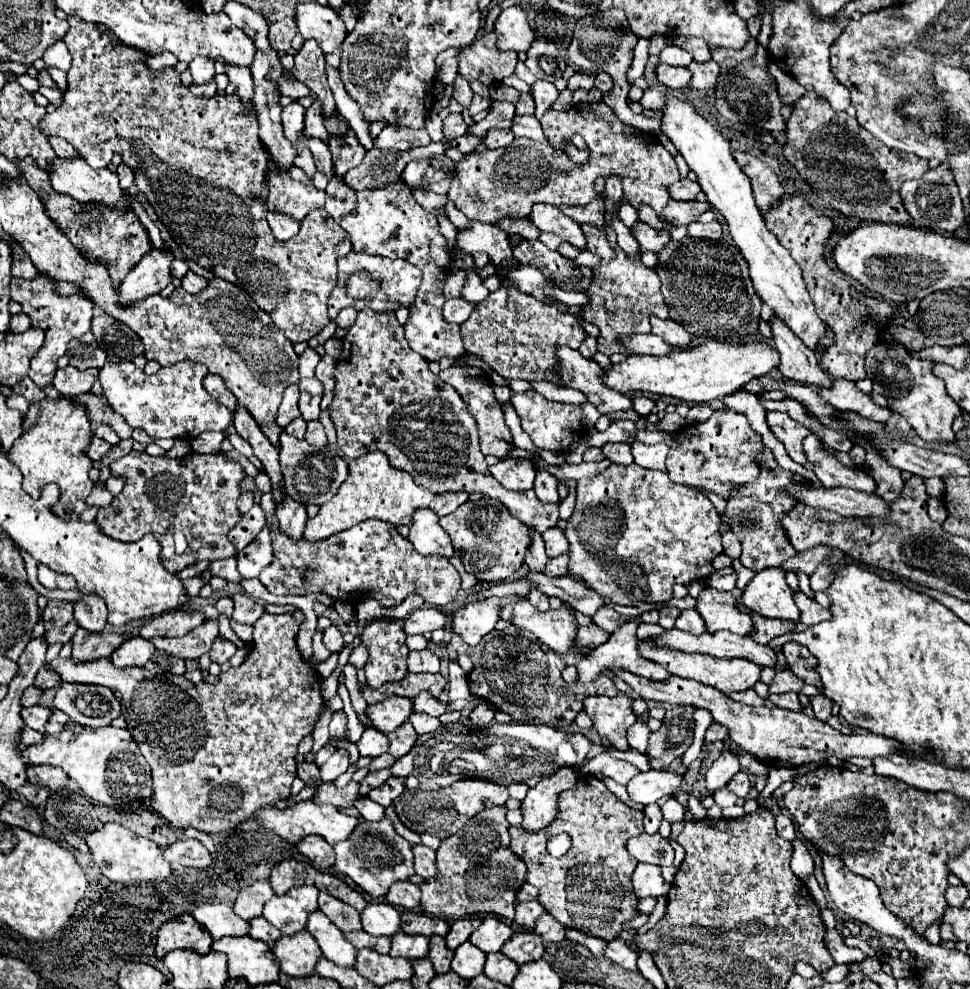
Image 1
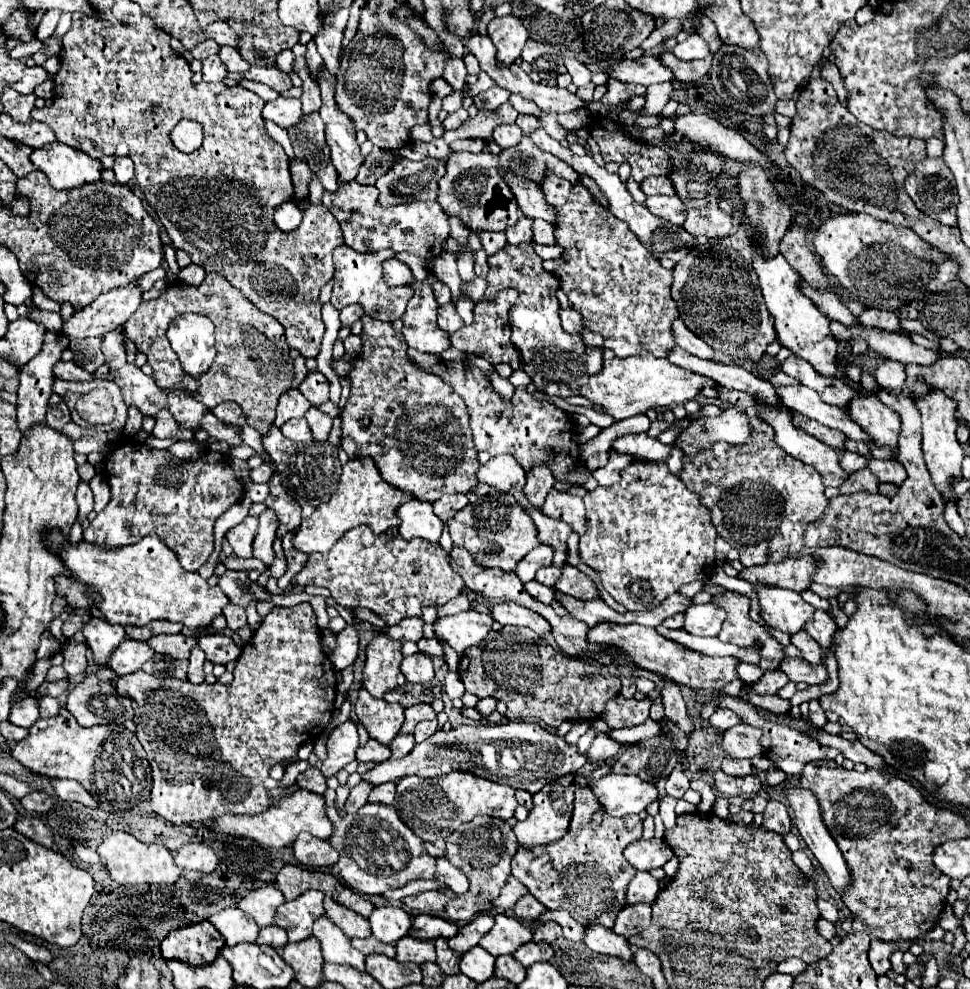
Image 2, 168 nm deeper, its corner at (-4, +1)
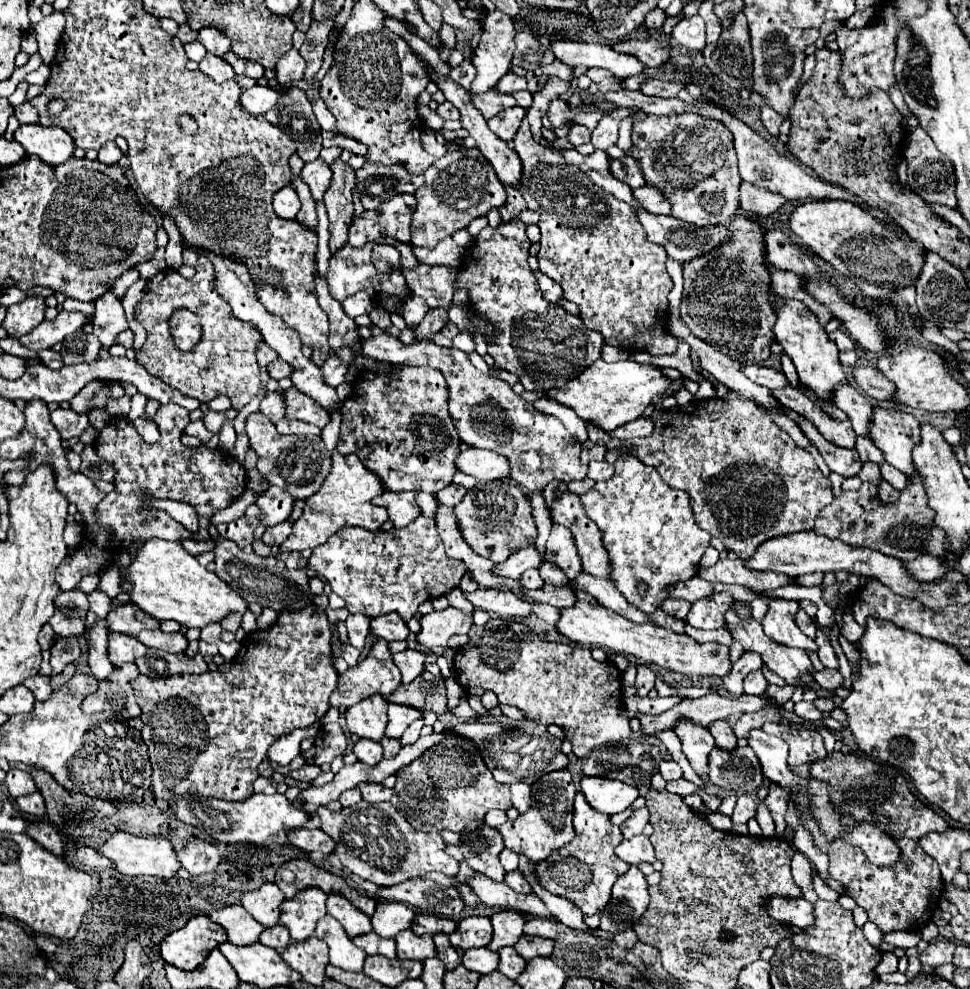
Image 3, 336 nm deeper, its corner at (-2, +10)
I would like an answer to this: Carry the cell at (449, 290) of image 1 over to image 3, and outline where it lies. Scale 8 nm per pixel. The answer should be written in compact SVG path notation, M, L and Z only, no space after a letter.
M416 265L410 269L406 267L400 273L404 275L408 289L414 295L420 295L430 309L440 307L440 309L448 311L452 307L452 295L454 295L452 273L456 273L454 267Z

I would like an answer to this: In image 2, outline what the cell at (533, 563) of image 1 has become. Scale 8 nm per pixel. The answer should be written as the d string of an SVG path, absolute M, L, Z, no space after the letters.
M554 564L542 566L542 568L536 572L536 580L538 580L540 584L544 584L544 586L554 586L556 580L558 580L558 576L560 576L560 568L554 566Z

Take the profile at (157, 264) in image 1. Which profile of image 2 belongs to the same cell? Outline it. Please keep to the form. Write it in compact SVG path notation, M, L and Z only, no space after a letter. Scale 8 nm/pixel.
M134 280L122 288L114 288L112 292L98 296L92 304L74 312L74 316L66 322L66 332L70 332L70 340L104 336L122 326L138 310L140 302L142 288Z

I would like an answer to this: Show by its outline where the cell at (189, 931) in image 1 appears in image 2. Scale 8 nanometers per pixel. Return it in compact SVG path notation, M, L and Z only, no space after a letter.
M208 920L176 928L162 940L162 956L166 960L182 960L192 966L210 964L224 946L222 936L214 932Z

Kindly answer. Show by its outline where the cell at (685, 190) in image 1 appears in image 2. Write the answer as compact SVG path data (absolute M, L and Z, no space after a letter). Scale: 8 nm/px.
M660 176L660 178L650 178L646 182L642 182L642 190L650 196L650 194L666 194L666 196L674 196L674 184L670 178Z

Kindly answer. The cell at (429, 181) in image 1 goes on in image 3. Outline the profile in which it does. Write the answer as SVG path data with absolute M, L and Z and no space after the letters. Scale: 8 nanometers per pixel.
M364 163L356 169L356 189L364 209L376 209L392 195L414 193L424 185L422 181L422 175L408 175L400 165L384 167L380 163Z

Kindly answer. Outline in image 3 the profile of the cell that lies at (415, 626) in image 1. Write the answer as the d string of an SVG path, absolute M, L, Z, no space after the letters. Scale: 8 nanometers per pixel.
M388 613L388 615L374 617L370 621L370 631L376 637L386 639L386 641L404 641L410 635L406 623L396 613Z

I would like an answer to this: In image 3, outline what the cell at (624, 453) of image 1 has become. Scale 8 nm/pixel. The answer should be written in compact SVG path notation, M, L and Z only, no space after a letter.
M592 461L588 465L588 477L594 481L608 481L614 473L614 467L606 461Z

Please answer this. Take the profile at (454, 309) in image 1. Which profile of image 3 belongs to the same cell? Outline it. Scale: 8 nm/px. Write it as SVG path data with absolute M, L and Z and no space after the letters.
M430 309L426 313L426 317L422 319L422 323L416 327L414 337L416 341L424 341L430 339L434 333L438 333L444 325L448 323L448 313L444 309Z

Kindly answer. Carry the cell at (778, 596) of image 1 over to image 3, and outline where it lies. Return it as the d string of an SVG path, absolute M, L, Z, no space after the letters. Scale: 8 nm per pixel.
M770 599L768 601L770 609L766 617L762 619L764 633L772 637L774 641L788 645L788 647L798 647L804 651L818 651L818 645L806 637L794 623L792 615L798 609L796 601L786 601L786 599Z

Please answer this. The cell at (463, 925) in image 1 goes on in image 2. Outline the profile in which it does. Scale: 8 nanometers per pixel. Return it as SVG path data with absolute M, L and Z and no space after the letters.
M480 914L480 916L476 916L472 922L464 924L464 926L458 930L458 934L448 940L448 944L450 944L450 948L452 948L454 952L464 954L464 952L470 950L472 946L476 946L478 940L480 940L492 926L494 926L494 918L488 916L488 914Z

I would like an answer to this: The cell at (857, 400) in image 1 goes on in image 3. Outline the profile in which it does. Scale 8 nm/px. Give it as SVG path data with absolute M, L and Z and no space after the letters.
M874 409L872 415L872 443L884 453L886 461L902 471L908 479L914 477L912 449L920 443L920 423L906 411Z

